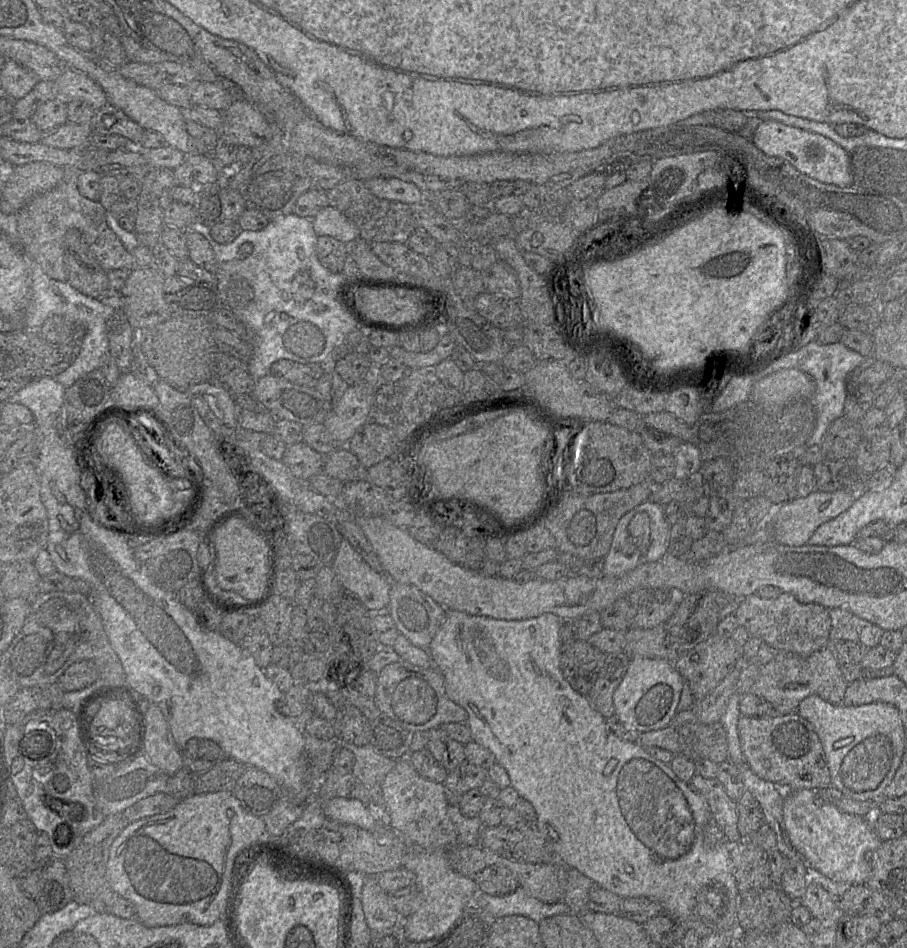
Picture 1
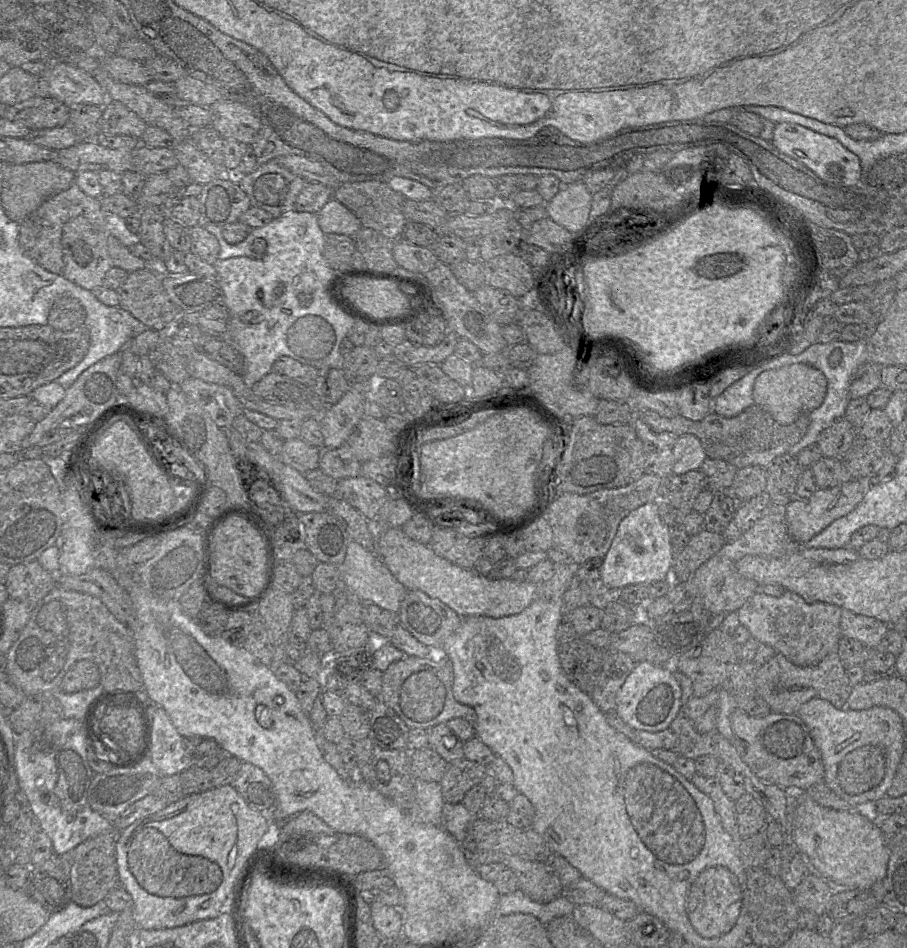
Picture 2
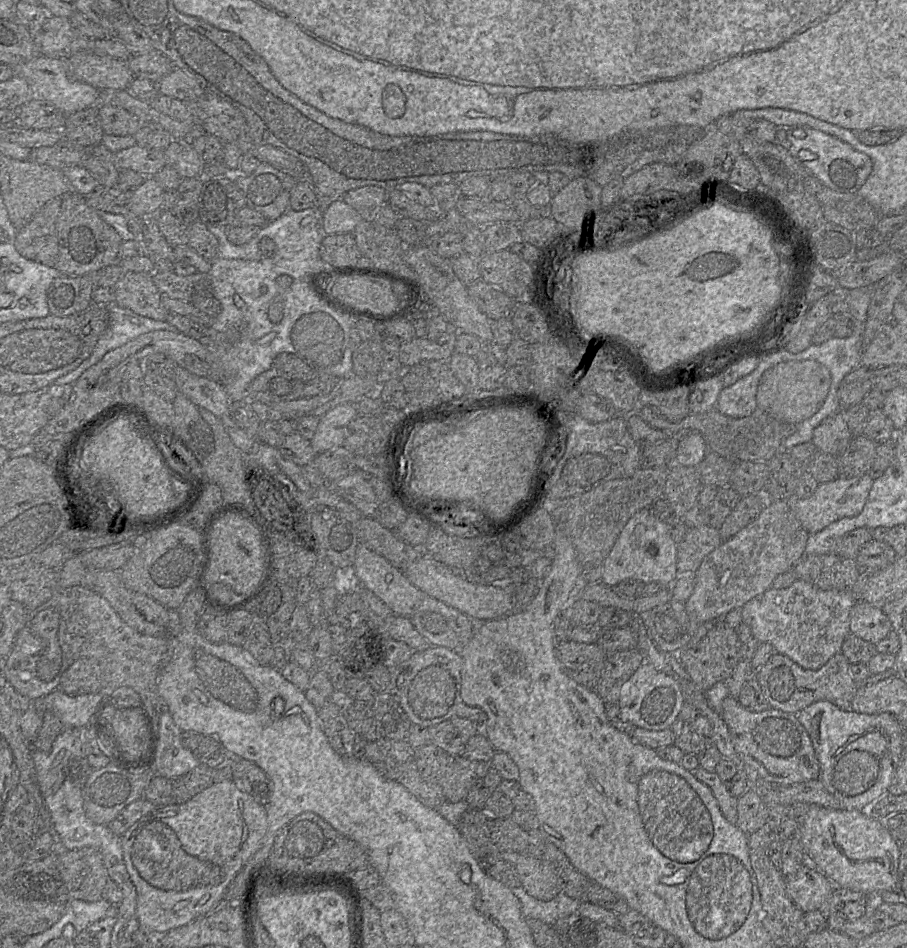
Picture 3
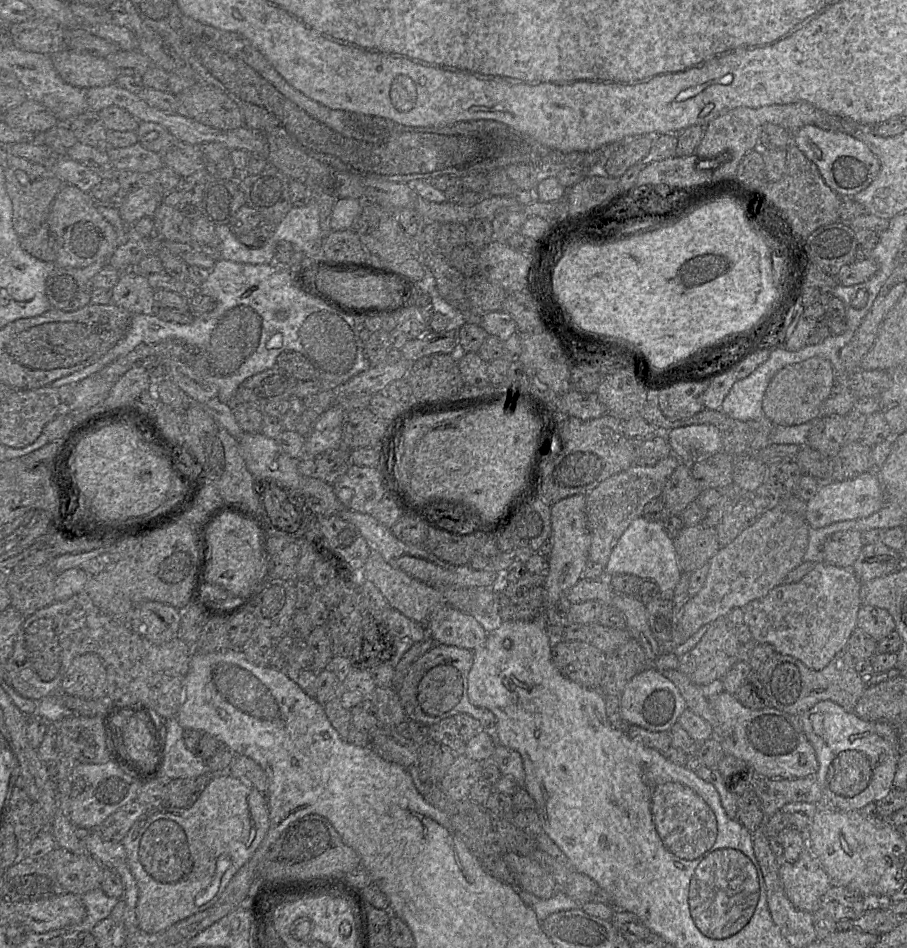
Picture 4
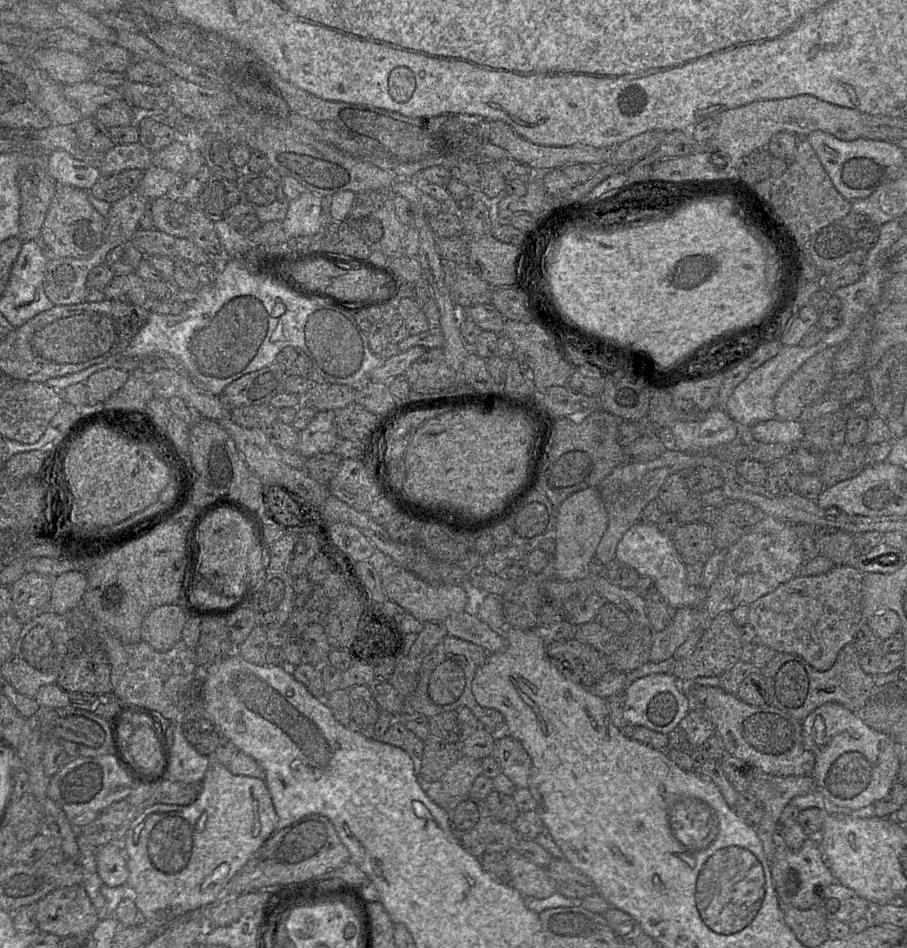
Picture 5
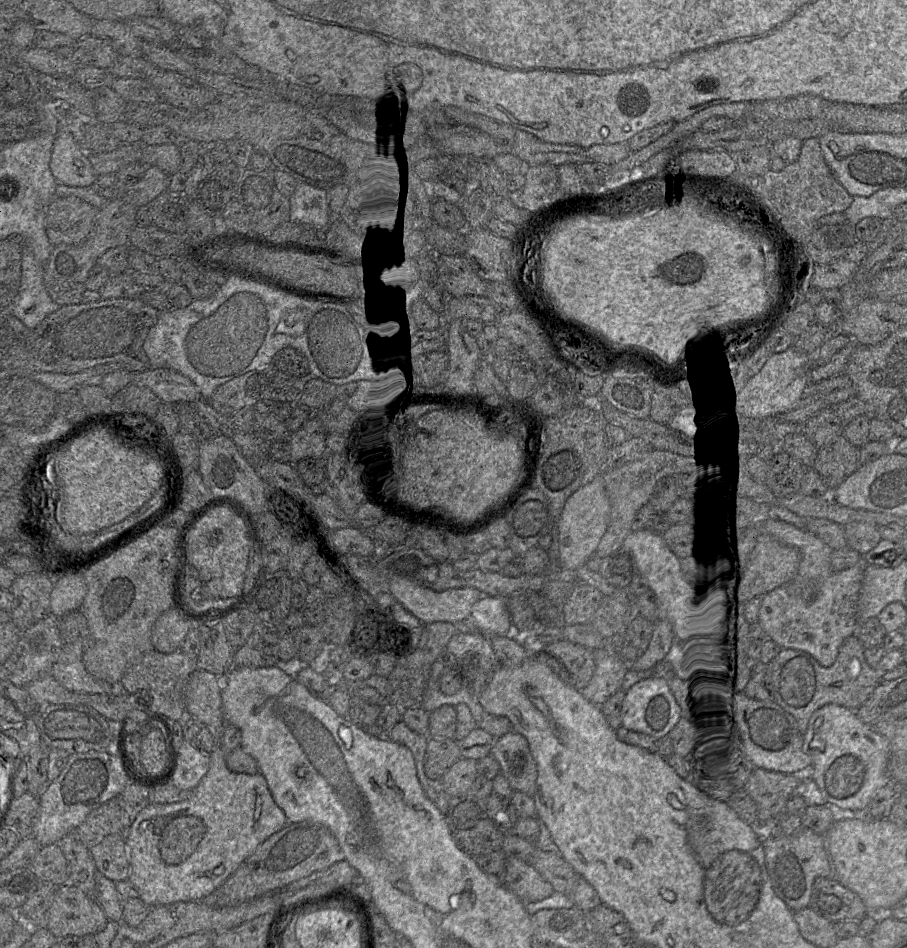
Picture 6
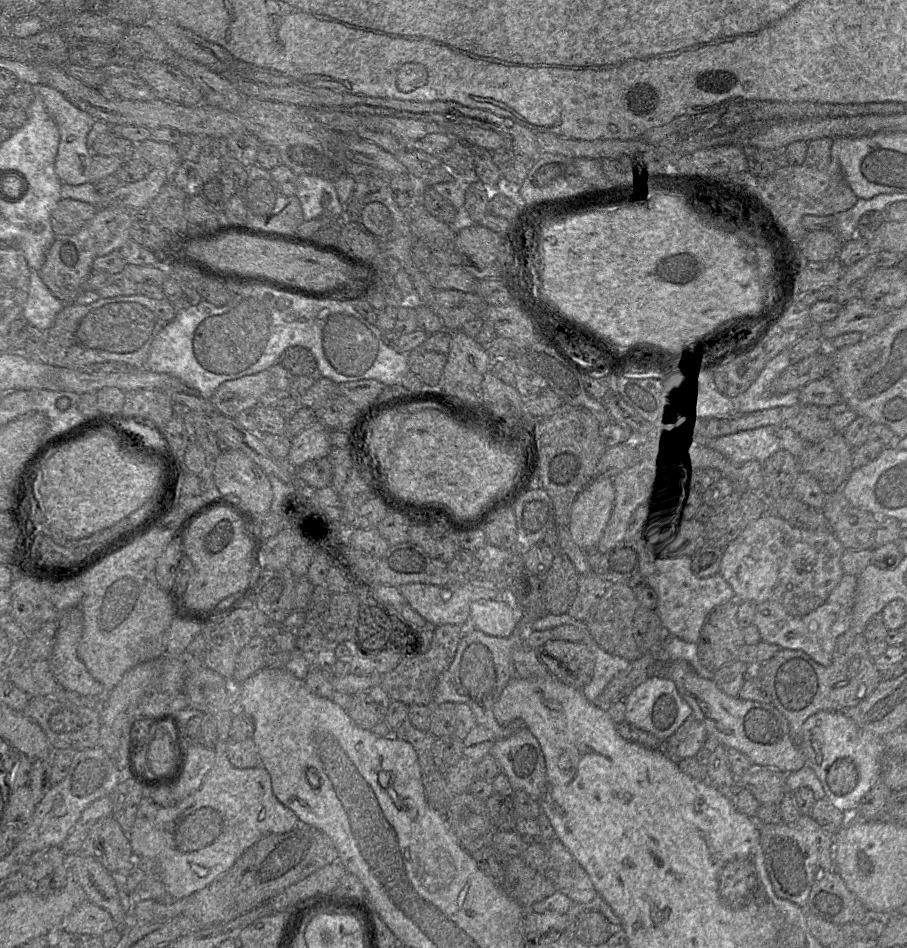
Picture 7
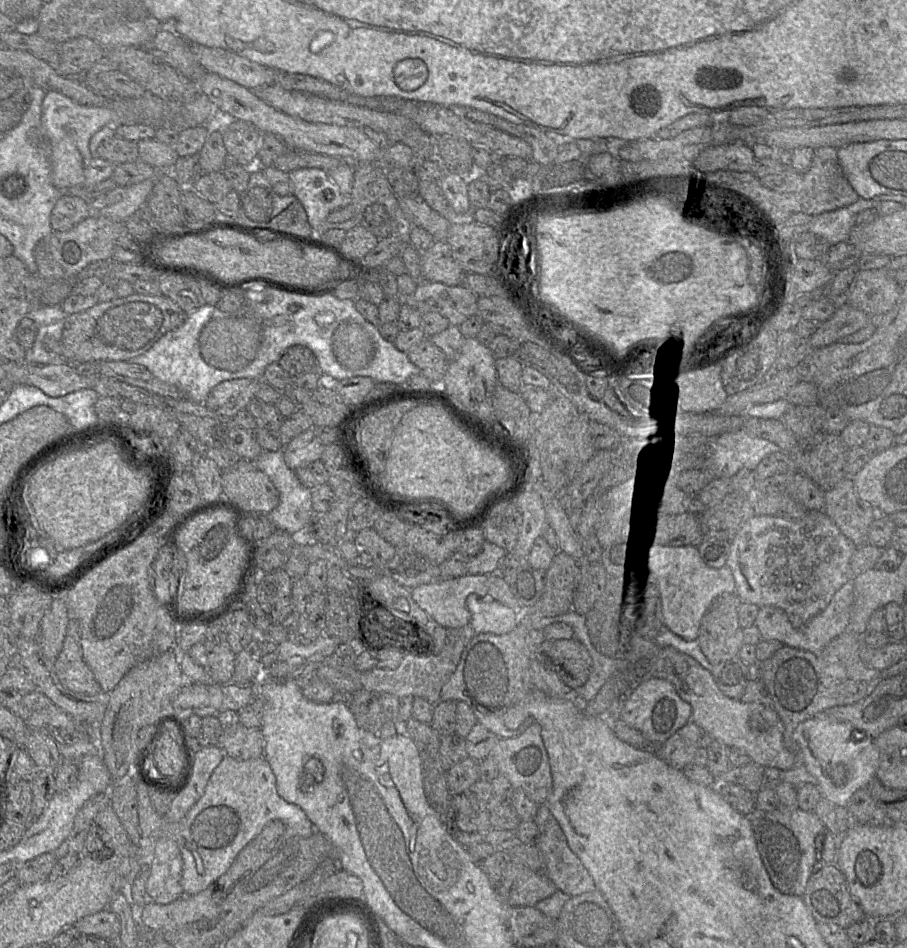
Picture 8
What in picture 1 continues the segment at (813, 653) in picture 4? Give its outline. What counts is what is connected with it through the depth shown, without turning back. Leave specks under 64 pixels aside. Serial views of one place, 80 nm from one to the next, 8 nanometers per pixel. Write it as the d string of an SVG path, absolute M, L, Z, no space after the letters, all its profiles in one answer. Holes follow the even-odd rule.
M782 592L775 599L764 599L753 593L740 600L734 615L738 625L744 627L750 634L750 637L758 637L778 651L788 651L800 656L808 656L829 645L831 629L829 609L818 604L802 604L792 594L786 592Z

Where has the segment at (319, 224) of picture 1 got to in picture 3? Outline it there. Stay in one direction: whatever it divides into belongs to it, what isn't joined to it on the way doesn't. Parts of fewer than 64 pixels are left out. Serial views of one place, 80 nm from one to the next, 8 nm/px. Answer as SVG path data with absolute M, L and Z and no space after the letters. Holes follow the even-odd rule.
M334 201L322 215L323 234L352 234L361 220L359 213L345 201Z

